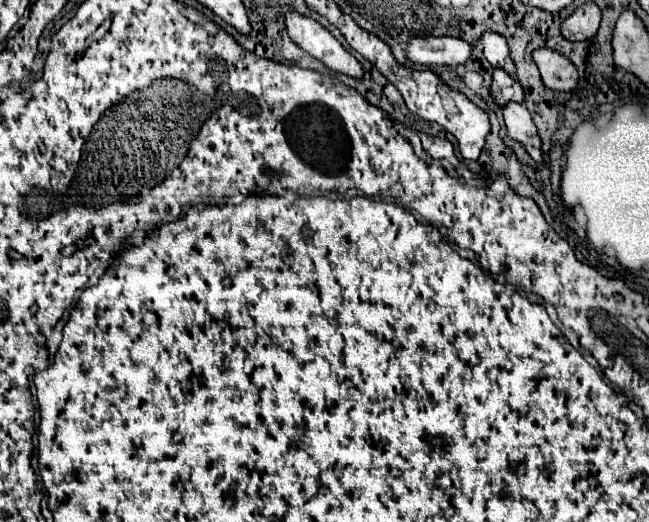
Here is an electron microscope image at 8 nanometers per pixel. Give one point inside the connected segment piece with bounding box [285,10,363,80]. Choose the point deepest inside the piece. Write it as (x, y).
(308, 33)

